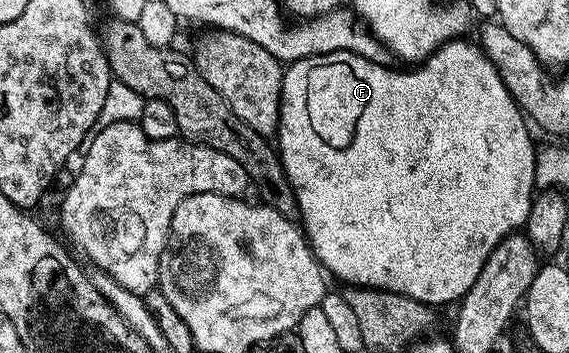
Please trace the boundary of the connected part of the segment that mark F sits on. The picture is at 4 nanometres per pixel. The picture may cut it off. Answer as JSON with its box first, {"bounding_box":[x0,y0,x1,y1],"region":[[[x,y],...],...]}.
{"bounding_box":[275,37,537,305],"region":[[[462,37],[452,39],[451,42],[445,43],[436,51],[430,59],[424,63],[414,66],[409,71],[392,71],[392,66],[384,63],[372,63],[369,59],[359,57],[350,51],[336,51],[335,53],[327,53],[326,55],[312,55],[310,59],[297,59],[294,63],[288,64],[284,68],[281,76],[281,120],[277,126],[275,136],[275,150],[281,157],[281,164],[287,173],[287,181],[291,185],[291,189],[295,193],[295,201],[297,202],[297,214],[299,216],[300,226],[303,228],[303,234],[309,240],[310,247],[317,257],[317,262],[330,276],[334,275],[337,279],[342,279],[342,284],[356,285],[359,287],[378,287],[381,291],[394,291],[400,295],[411,297],[420,303],[428,303],[430,305],[438,305],[437,303],[453,303],[456,304],[471,289],[471,285],[475,285],[475,277],[479,277],[479,273],[483,269],[483,265],[491,257],[491,253],[508,235],[520,232],[526,226],[528,215],[532,211],[533,200],[535,196],[535,165],[537,164],[537,147],[533,139],[529,136],[530,124],[527,122],[527,116],[522,111],[520,105],[511,97],[511,93],[507,89],[507,85],[503,85],[503,81],[499,77],[499,73],[495,69],[493,62],[485,56],[485,52],[481,50],[476,42],[468,43],[468,38]]]}

